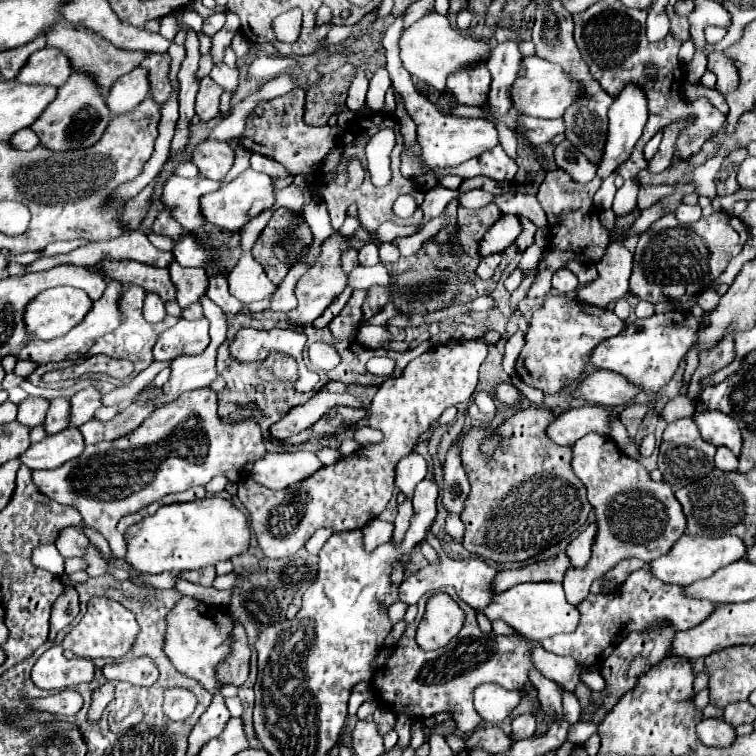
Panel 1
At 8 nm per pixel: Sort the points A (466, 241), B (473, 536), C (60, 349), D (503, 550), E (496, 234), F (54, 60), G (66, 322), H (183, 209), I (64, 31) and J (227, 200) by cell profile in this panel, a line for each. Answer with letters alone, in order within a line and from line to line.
A
B D
C
E
F
G
H
I
J

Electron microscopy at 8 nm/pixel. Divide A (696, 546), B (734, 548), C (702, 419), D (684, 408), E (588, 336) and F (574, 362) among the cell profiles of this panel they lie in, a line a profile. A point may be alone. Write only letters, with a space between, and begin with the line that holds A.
A B
C
D
E F

